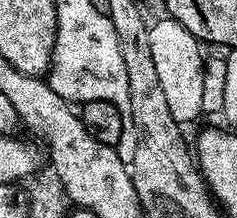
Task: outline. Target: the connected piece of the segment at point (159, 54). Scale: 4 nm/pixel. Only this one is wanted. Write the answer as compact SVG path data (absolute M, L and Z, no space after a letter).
M171 19L163 20L157 25L155 22L150 28L150 52L154 58L154 67L158 70L158 80L162 83L162 92L166 95L166 104L170 107L170 115L174 115L174 119L178 122L187 123L204 113L202 79L204 78L205 59L201 53L201 42L197 41L194 35L190 35L190 31L186 31L186 27L182 27L182 23Z

